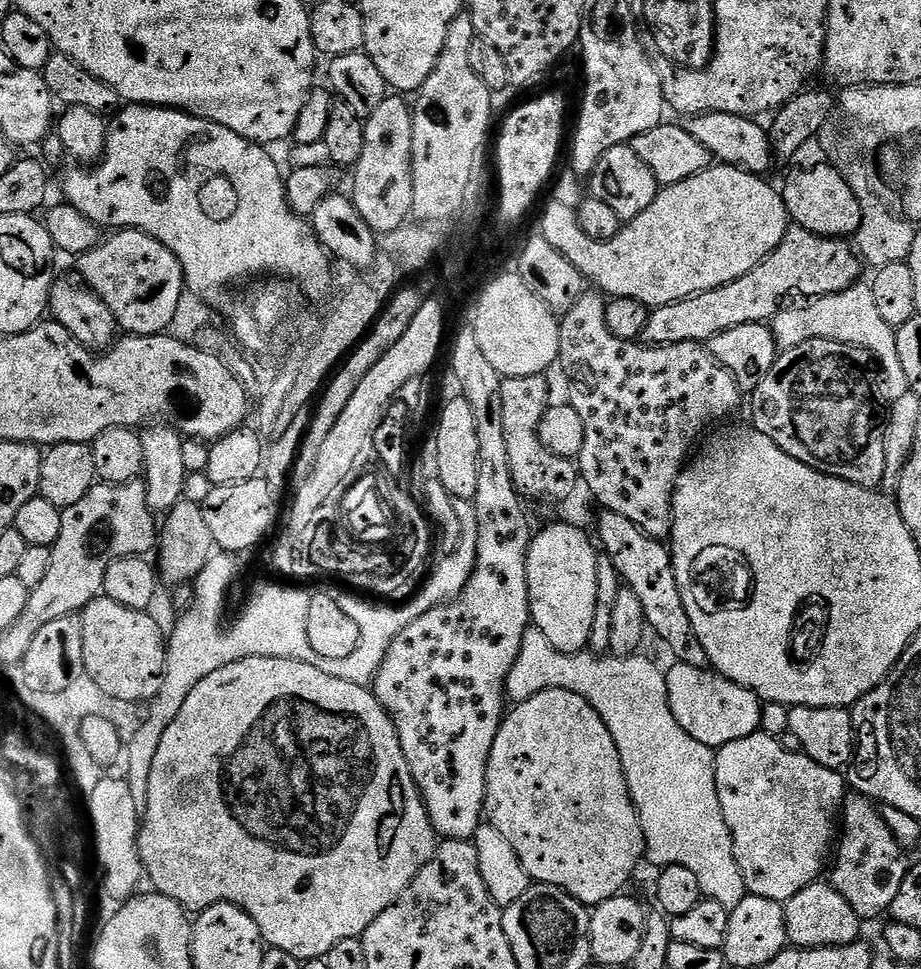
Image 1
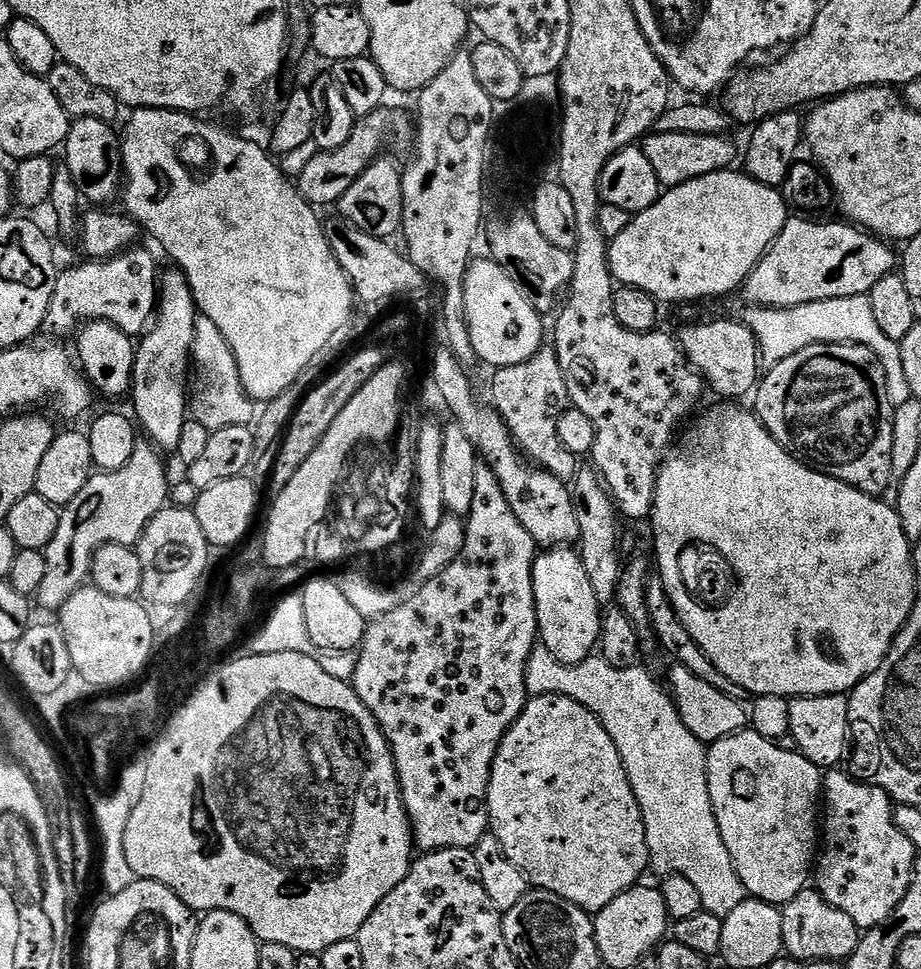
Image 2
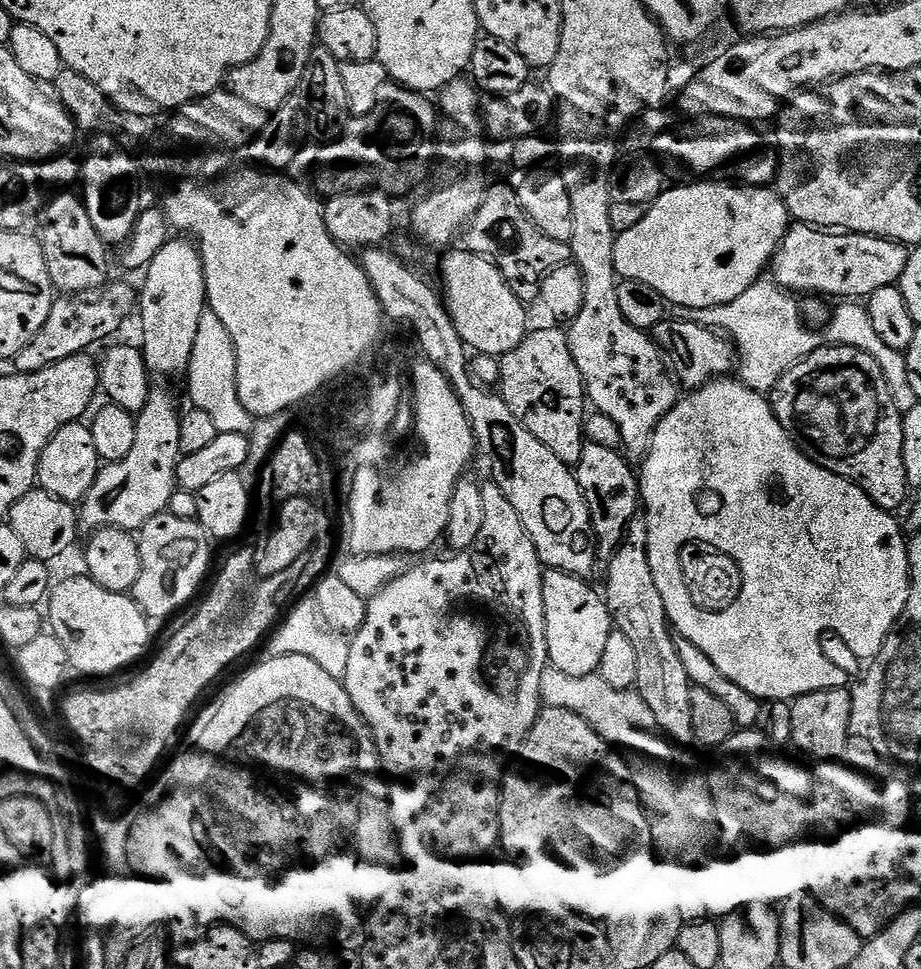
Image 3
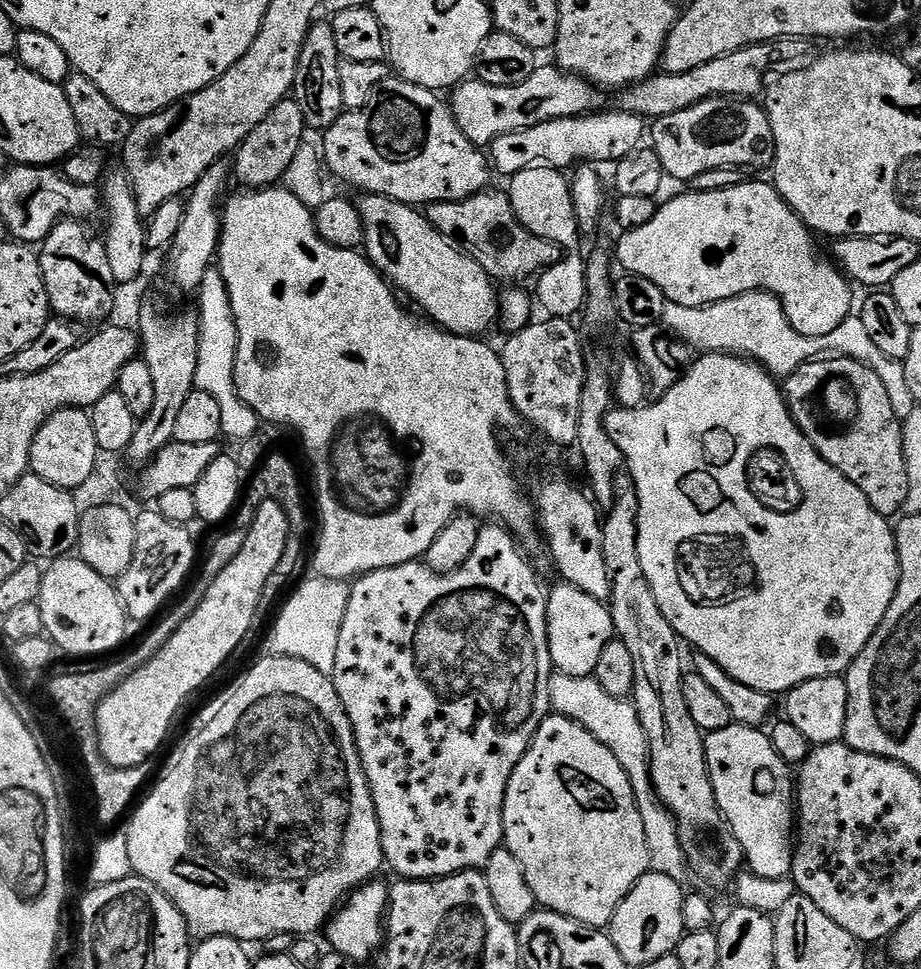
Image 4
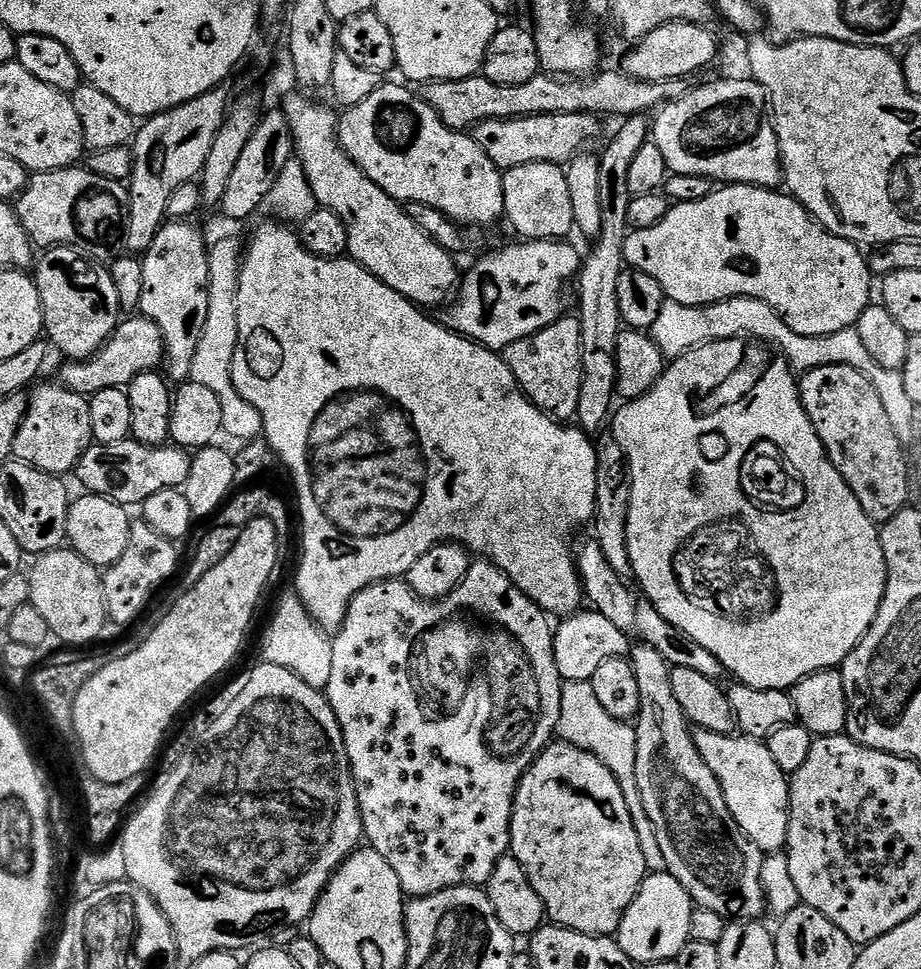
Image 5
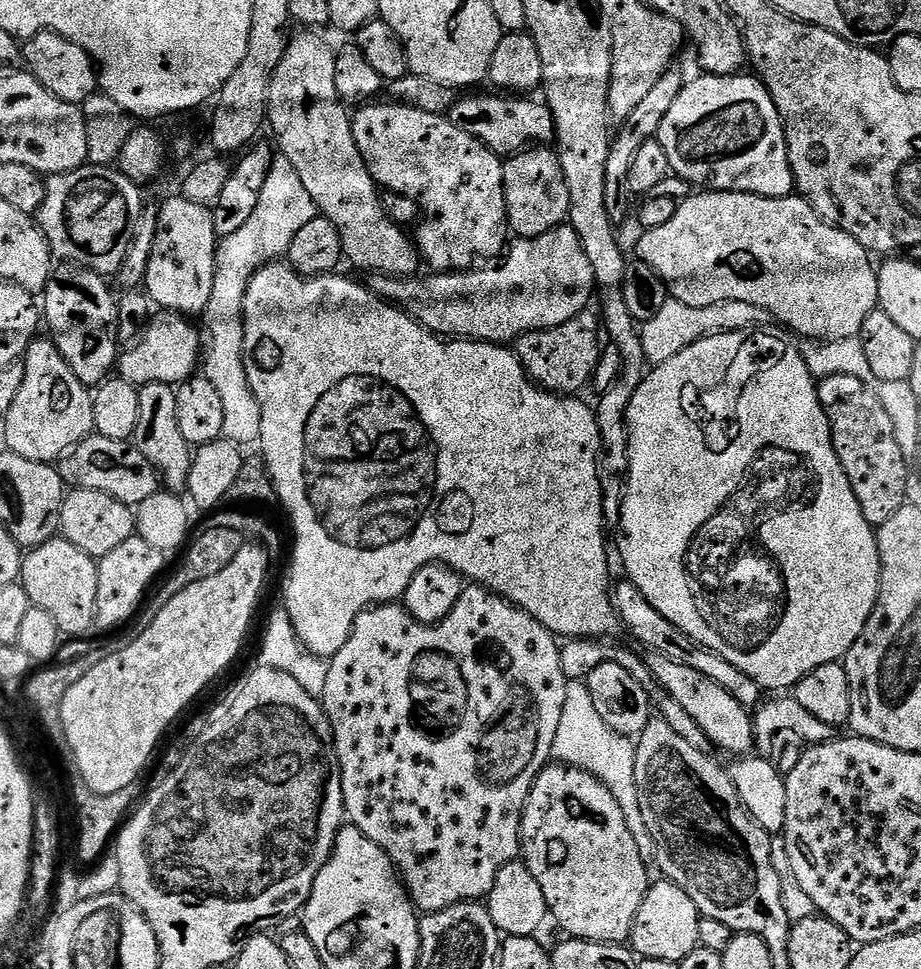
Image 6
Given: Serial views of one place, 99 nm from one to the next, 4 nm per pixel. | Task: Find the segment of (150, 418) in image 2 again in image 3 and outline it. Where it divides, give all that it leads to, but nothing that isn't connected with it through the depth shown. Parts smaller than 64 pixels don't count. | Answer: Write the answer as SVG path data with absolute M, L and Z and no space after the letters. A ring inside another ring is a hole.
M169 238L158 250L143 273L144 285L138 288L138 315L145 334L144 361L153 377L183 377L187 373L190 354L194 354L198 321L208 308L200 249L191 239L180 239L184 240Z

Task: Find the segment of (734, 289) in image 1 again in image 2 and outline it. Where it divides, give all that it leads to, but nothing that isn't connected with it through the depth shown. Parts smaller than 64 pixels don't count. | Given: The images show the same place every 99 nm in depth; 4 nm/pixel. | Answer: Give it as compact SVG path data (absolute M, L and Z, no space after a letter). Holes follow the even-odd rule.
M790 218L768 253L754 266L742 285L747 303L762 308L793 308L830 298L867 296L898 268L893 245L851 223L819 224L816 218Z

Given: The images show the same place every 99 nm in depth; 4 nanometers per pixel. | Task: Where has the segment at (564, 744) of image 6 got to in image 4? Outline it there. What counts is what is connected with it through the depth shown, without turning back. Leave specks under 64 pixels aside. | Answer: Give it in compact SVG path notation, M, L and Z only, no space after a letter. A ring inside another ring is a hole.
M556 672L550 678L550 694L552 695L552 712L558 716L568 716L578 721L583 728L590 730L618 762L622 762L622 770L630 778L630 786L634 786L634 798L638 802L638 814L642 814L642 826L646 829L646 846L650 850L651 871L661 872L678 881L685 879L686 861L684 851L678 838L676 819L668 809L660 803L652 788L652 772L648 769L648 739L646 730L642 730L642 722L636 713L636 705L619 696L606 694L602 686L591 675L567 676Z

